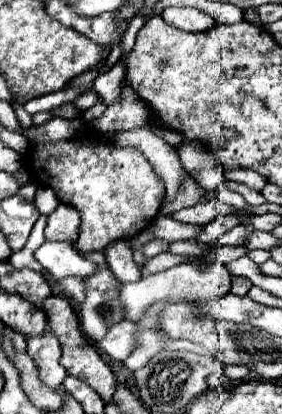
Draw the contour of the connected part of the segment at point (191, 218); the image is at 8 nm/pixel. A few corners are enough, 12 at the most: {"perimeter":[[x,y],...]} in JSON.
{"perimeter":[[221,199],[181,209],[171,217],[189,225],[207,225],[217,215],[241,215],[245,225],[255,215]]}

